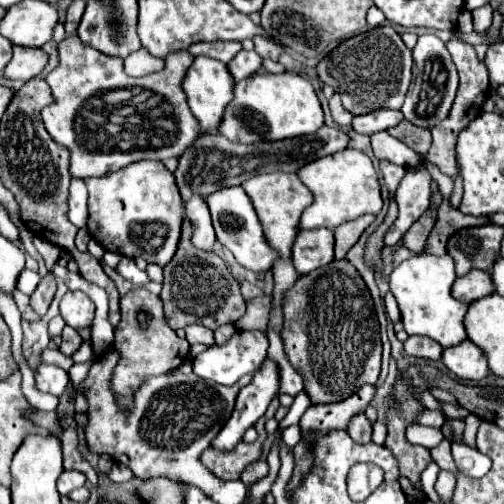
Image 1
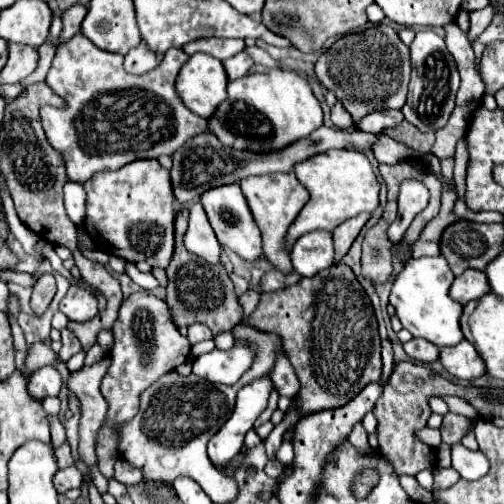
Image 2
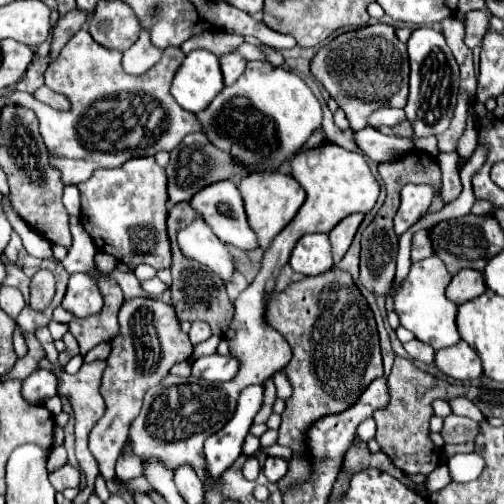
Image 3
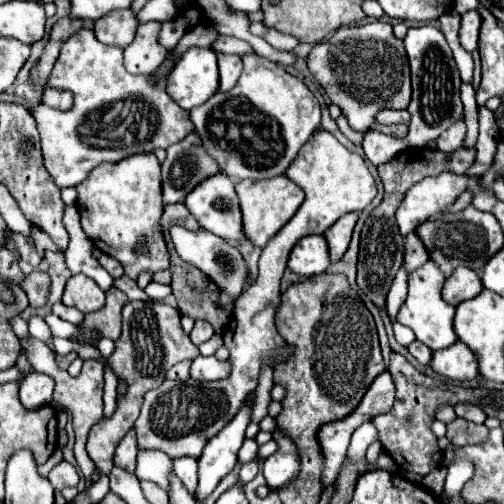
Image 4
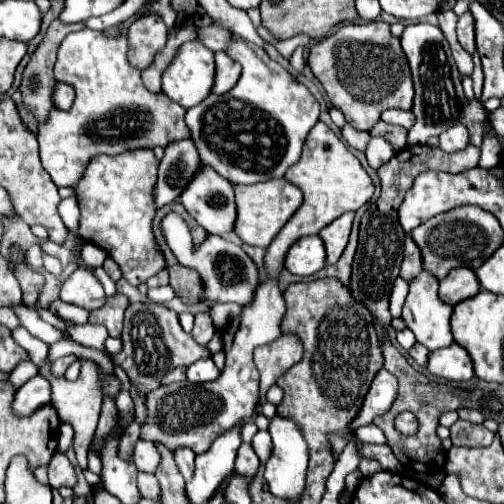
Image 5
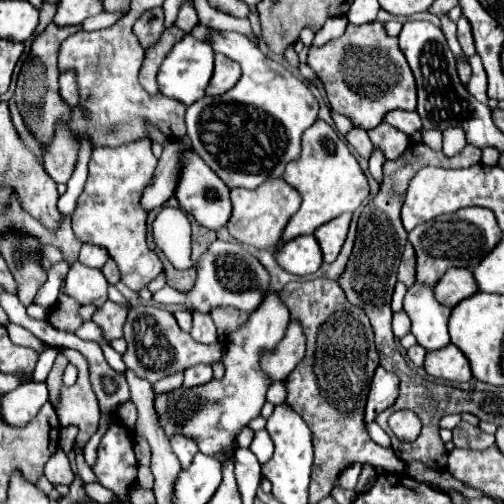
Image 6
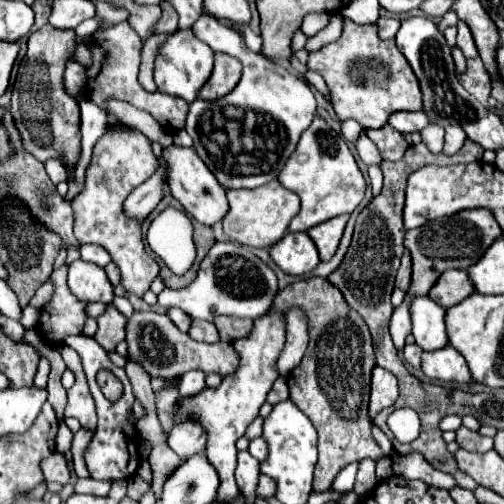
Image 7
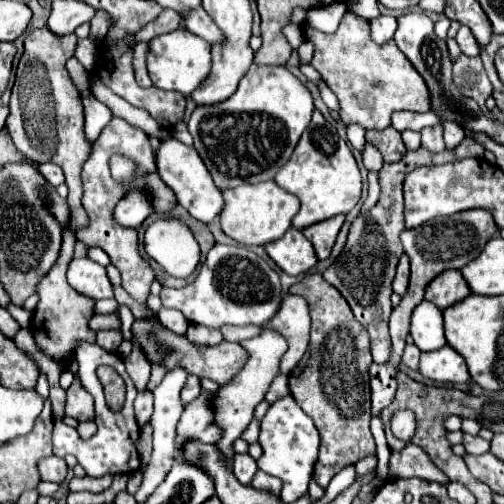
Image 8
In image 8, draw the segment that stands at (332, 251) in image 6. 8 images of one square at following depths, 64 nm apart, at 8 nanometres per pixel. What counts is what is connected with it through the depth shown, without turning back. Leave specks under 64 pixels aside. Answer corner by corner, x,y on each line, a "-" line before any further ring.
340,214
336,218
328,218
320,224
312,224
308,228
304,228
304,236
308,236
308,240
312,242
312,246
316,248
316,254
318,254
318,260
326,260
332,252
332,246
336,242
336,236
344,224
346,216

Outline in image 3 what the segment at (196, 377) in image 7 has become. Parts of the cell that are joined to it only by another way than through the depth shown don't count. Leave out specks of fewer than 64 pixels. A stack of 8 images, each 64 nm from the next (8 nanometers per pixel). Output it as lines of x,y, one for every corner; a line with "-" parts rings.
210,354
196,358
192,364
192,376
210,380
210,382
228,382
232,380
240,370
240,360
232,354
220,356
220,354

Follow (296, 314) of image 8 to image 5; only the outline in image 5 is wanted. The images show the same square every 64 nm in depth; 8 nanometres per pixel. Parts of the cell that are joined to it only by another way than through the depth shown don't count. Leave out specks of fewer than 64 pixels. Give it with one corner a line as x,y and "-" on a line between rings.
282,336
276,342
258,347
254,351
254,362
260,375
260,403
254,416
262,412
262,404
266,402
268,388
276,382
280,372
286,372
290,364
296,364
302,356
302,344
296,336

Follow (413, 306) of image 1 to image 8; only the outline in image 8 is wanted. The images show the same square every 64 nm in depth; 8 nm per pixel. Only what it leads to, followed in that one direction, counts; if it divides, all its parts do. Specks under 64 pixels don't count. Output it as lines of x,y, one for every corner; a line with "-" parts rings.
422,300
412,312
410,334
414,338
414,344
422,352
432,352
432,350
446,346
444,326
442,326
442,310
436,304

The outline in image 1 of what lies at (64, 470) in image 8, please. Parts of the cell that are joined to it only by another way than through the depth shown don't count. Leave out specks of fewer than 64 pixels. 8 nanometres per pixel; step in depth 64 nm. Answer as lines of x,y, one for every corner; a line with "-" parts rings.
68,470
68,472
64,472
64,474
58,478
58,492
60,492
62,496
66,496
66,494
70,494
72,490
82,488
84,484
86,484
86,476
84,476
82,472
78,472
78,470

